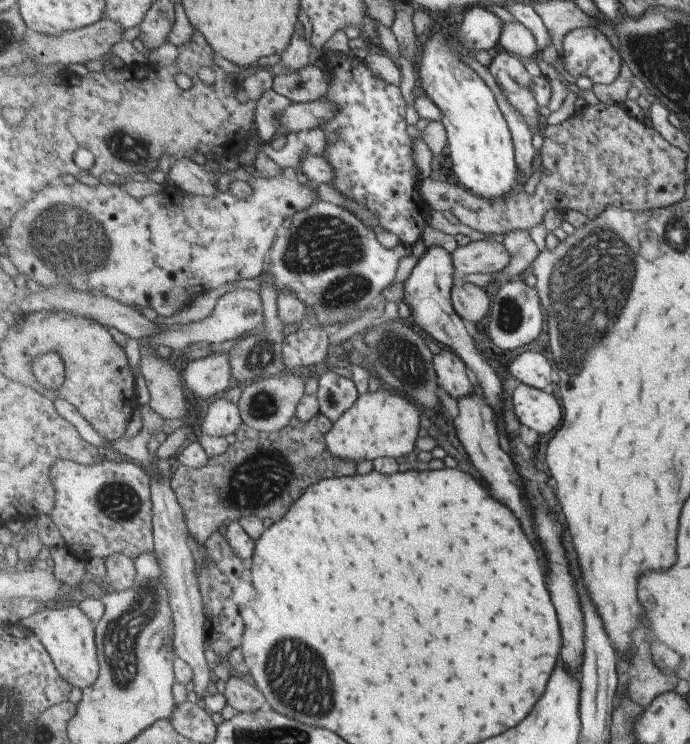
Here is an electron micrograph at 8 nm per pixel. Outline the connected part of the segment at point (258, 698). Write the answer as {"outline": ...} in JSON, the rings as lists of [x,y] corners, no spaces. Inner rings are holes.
{"outline":[[[231,675],[226,681],[224,695],[235,712],[257,712],[267,706],[265,696],[255,684],[248,684],[241,676]]]}

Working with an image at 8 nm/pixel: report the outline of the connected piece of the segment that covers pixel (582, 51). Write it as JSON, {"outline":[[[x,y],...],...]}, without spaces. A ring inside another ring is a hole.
{"outline":[[[595,27],[577,28],[567,34],[563,49],[562,64],[564,69],[573,76],[576,81],[581,76],[589,76],[596,84],[613,84],[623,68],[624,59],[620,50],[615,48],[615,44],[609,40],[605,32],[601,32]]]}

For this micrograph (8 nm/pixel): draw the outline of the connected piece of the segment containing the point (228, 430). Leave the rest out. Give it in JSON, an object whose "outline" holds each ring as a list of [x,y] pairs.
{"outline":[[[220,398],[208,406],[200,425],[200,432],[224,437],[229,436],[229,434],[237,434],[243,428],[245,428],[245,422],[241,418],[239,404]]]}

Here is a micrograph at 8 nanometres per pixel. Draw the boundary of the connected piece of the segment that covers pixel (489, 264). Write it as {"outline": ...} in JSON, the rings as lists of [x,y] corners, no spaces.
{"outline":[[[483,238],[458,246],[453,252],[453,262],[461,274],[493,274],[503,272],[511,262],[511,252],[501,242]]]}

